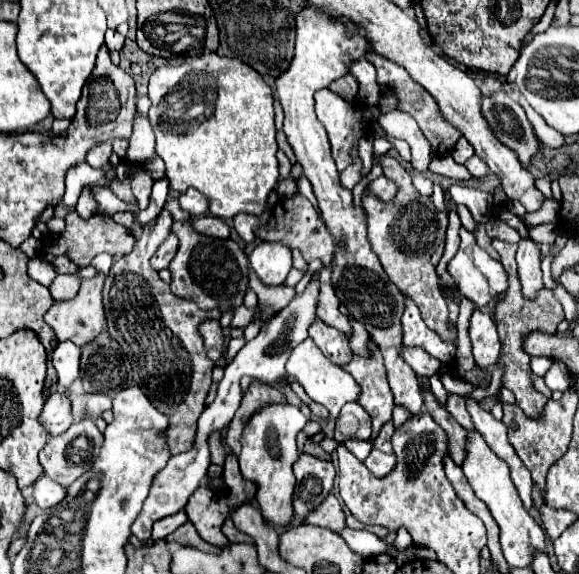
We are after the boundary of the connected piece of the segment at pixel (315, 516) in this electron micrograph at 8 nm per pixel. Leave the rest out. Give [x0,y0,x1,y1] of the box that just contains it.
[305,494,345,530]

